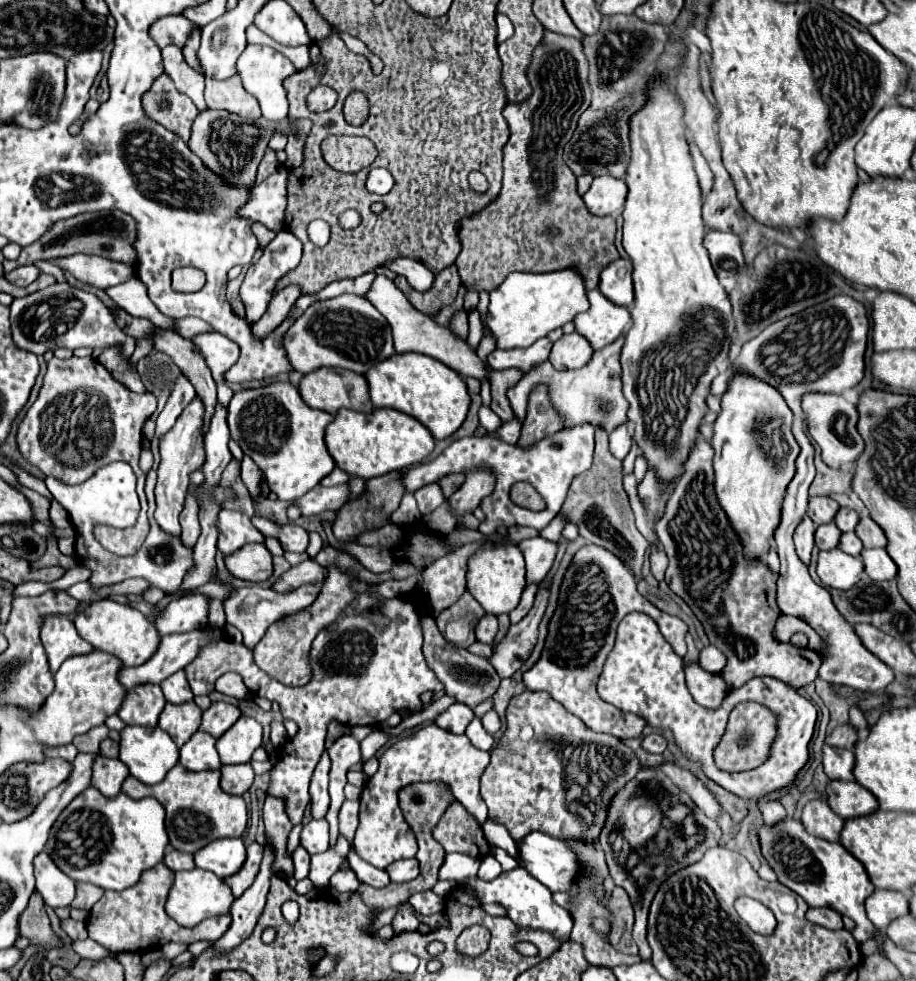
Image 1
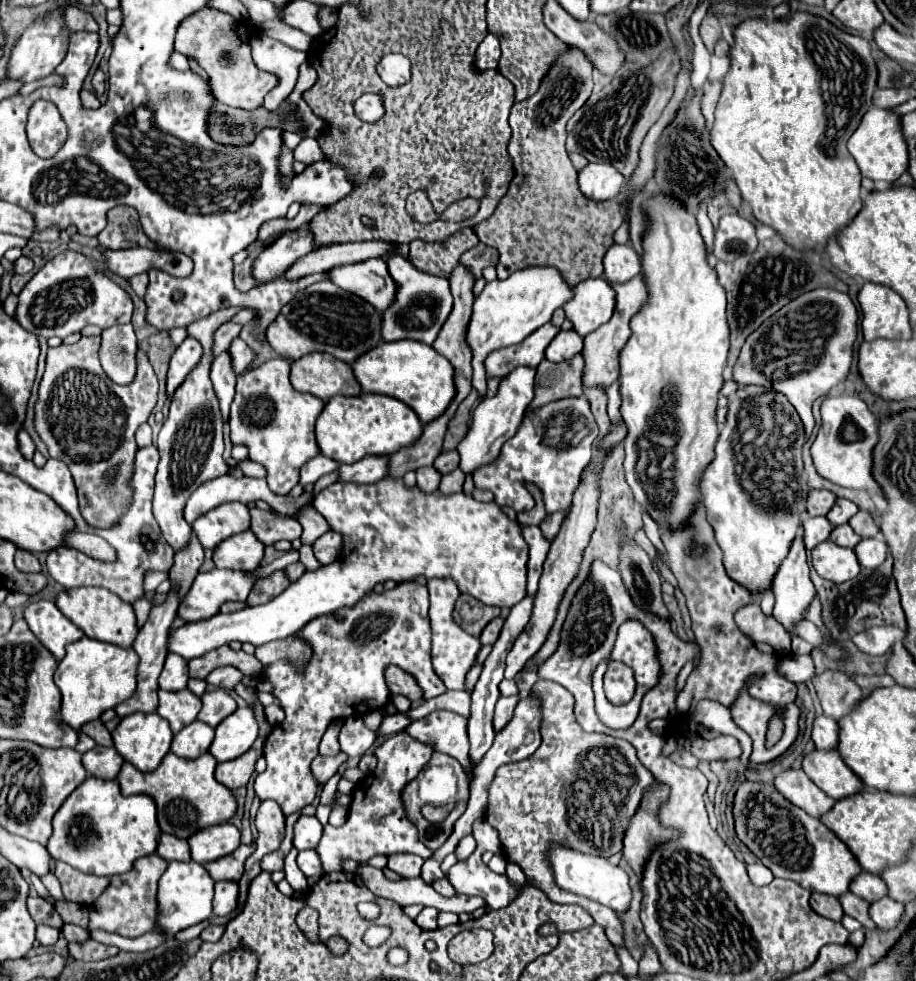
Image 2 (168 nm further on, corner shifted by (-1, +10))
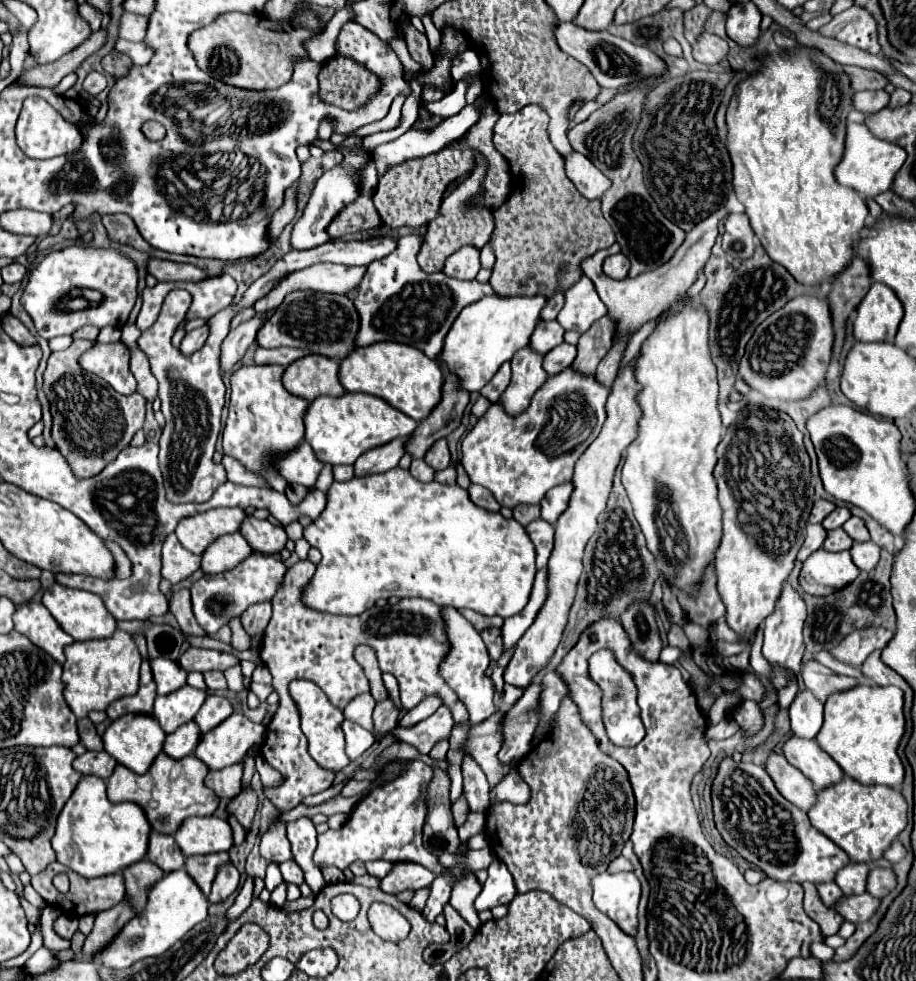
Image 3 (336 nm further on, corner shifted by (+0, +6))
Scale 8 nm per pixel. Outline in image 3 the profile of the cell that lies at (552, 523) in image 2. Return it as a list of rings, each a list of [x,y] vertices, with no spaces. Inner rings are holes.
[[[571,481],[551,489],[541,501],[541,519],[553,525],[557,521],[557,517],[567,509],[567,501],[569,501],[571,491],[573,491],[573,483]]]

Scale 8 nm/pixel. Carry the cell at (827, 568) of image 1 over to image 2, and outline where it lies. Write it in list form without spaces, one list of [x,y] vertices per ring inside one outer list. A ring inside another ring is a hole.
[[[824,541],[812,549],[812,567],[822,579],[832,583],[844,583],[860,573],[856,553],[846,547],[838,547],[832,541]]]

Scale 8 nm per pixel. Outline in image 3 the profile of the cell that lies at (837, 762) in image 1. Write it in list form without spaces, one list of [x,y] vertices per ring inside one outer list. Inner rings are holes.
[[[807,689],[795,697],[789,707],[791,731],[803,739],[815,739],[823,725],[823,703],[819,703]]]

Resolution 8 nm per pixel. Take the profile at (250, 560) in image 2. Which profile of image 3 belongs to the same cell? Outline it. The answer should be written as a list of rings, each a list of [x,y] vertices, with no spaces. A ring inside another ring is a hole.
[[[241,533],[219,537],[201,557],[201,567],[209,575],[223,573],[227,569],[233,569],[235,565],[243,563],[253,553],[251,545],[247,545],[245,537]]]

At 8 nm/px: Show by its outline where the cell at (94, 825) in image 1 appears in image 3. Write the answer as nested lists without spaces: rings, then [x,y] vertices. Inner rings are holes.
[[[83,777],[57,817],[53,849],[57,861],[83,877],[103,877],[121,873],[125,867],[141,861],[147,855],[151,825],[133,803],[111,803],[105,781],[99,777]]]

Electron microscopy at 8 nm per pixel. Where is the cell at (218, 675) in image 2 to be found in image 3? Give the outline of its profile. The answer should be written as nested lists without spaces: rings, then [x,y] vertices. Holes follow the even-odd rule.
[[[211,671],[211,673],[205,673],[205,683],[211,691],[219,691],[219,689],[225,689],[227,683],[225,683],[225,677],[221,671]]]

